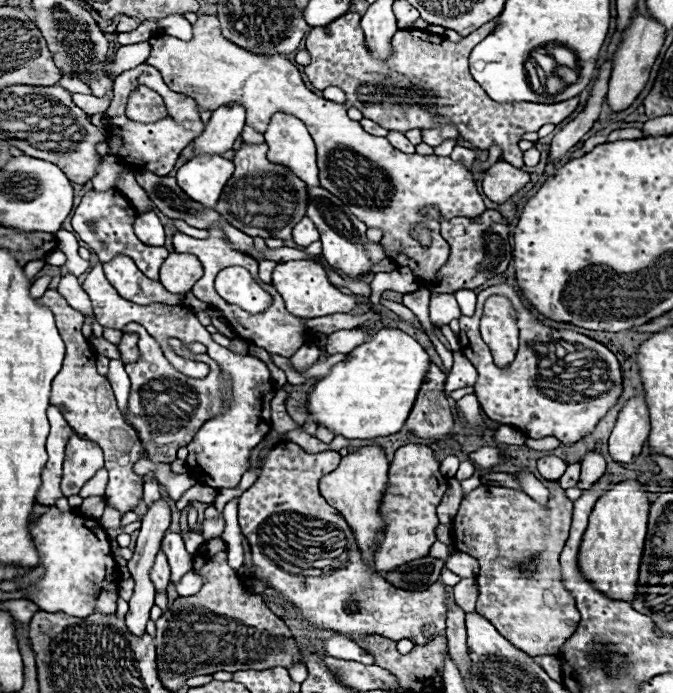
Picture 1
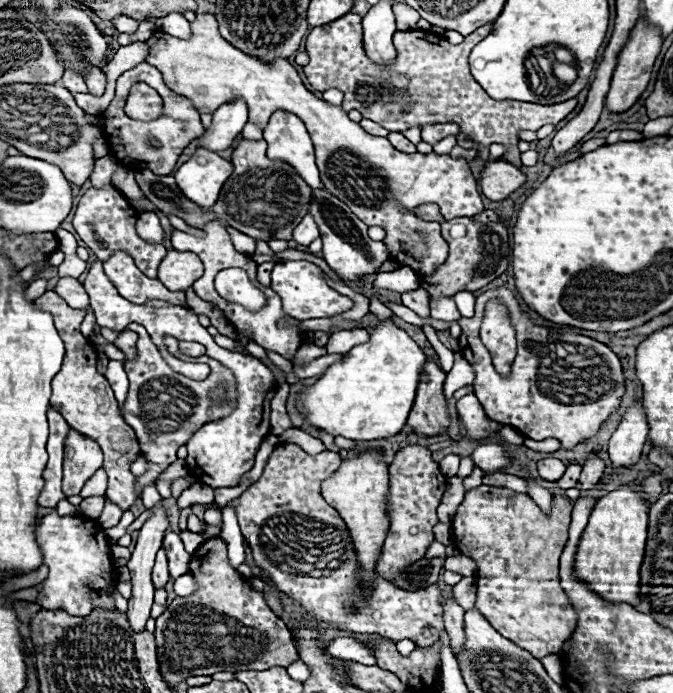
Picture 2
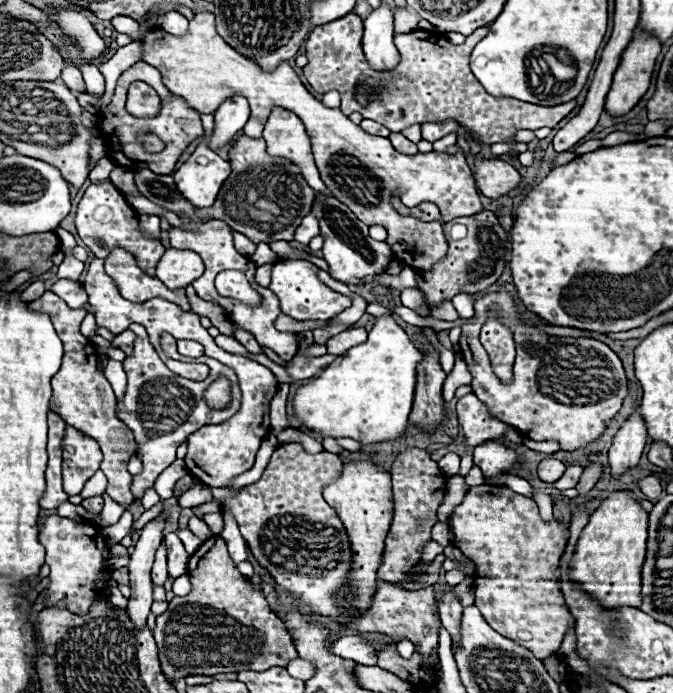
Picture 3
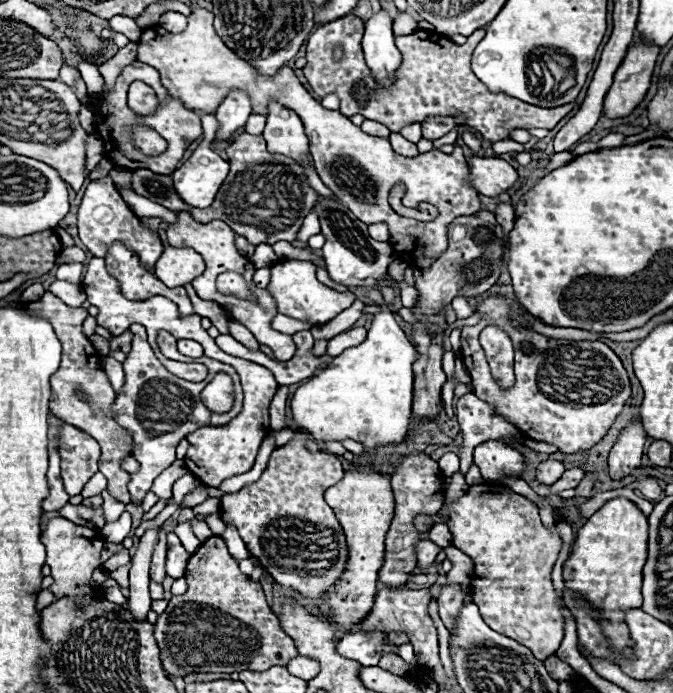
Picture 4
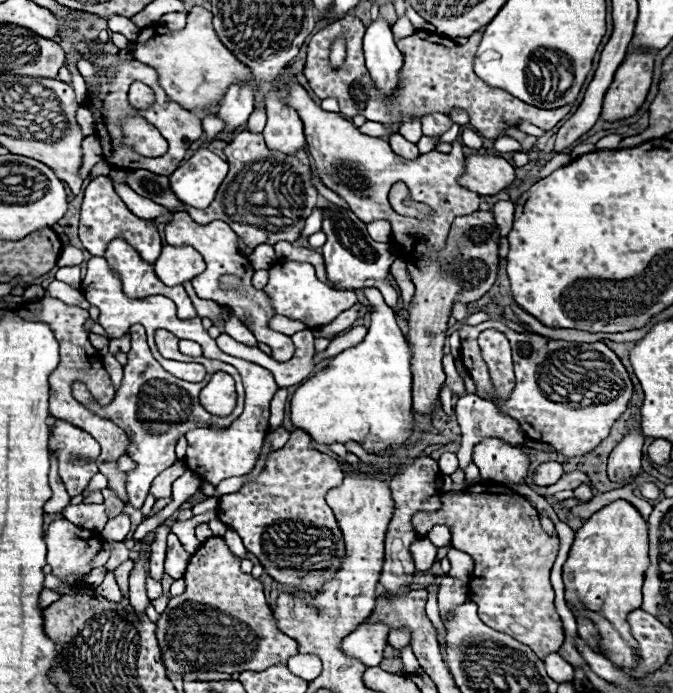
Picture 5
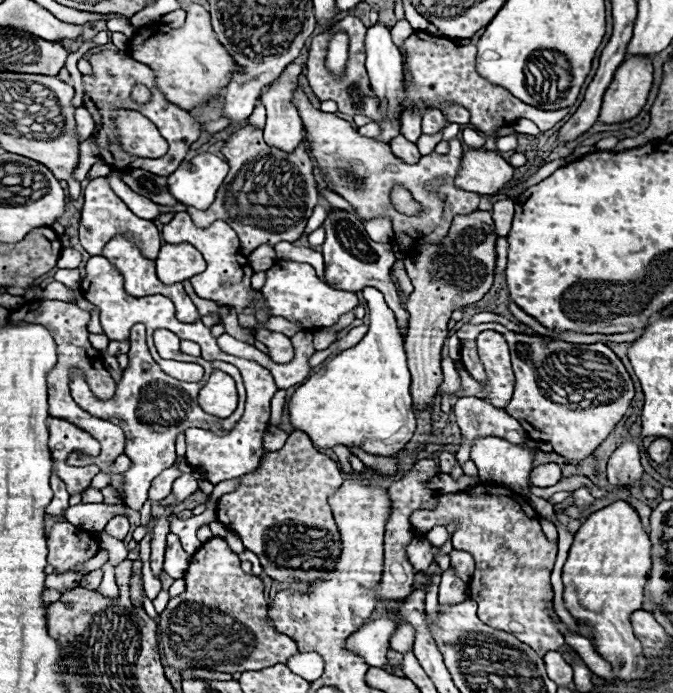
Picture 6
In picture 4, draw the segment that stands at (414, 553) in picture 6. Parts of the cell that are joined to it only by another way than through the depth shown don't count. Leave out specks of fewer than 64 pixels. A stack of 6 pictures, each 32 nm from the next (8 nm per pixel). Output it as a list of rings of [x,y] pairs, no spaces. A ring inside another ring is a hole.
[[[430,540],[420,542],[420,544],[416,546],[416,552],[418,552],[418,566],[430,566],[440,550],[442,550],[442,548],[440,548],[440,546],[434,546],[434,542],[430,542]]]

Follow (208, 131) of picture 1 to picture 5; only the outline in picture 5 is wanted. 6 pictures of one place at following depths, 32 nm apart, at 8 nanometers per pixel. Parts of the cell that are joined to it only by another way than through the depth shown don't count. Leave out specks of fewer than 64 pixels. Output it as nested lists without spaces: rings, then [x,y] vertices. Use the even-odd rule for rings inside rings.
[[[230,86],[224,102],[218,108],[218,118],[224,120],[224,134],[234,132],[238,126],[246,124],[254,110],[254,90],[250,86]]]

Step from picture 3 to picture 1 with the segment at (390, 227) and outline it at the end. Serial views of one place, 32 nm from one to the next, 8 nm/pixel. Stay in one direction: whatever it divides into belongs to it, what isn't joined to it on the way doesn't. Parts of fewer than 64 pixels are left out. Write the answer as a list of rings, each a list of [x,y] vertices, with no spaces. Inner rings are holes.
[[[198,16],[198,22],[192,26],[194,38],[190,42],[182,42],[162,32],[154,34],[158,38],[148,40],[152,54],[146,62],[158,62],[158,70],[170,90],[182,90],[182,94],[196,100],[200,110],[210,112],[230,102],[242,104],[246,110],[246,126],[252,126],[260,134],[266,132],[266,126],[276,112],[300,118],[316,142],[320,186],[340,198],[368,228],[382,230],[380,246],[384,254],[394,260],[398,268],[408,266],[420,286],[426,286],[426,282],[436,278],[450,256],[450,246],[440,236],[440,220],[424,216],[422,208],[436,206],[442,220],[480,216],[486,206],[476,190],[470,170],[450,158],[434,154],[402,154],[400,150],[394,150],[386,138],[364,132],[360,122],[348,118],[344,104],[330,102],[310,92],[304,86],[298,68],[288,58],[280,54],[254,54],[234,46],[234,42],[222,36],[216,16]],[[416,222],[424,222],[432,232],[432,246],[428,250],[416,246],[410,236],[410,226]]]

